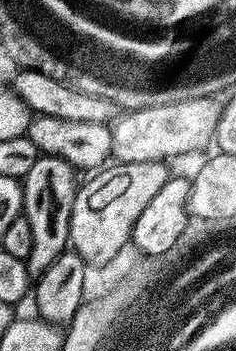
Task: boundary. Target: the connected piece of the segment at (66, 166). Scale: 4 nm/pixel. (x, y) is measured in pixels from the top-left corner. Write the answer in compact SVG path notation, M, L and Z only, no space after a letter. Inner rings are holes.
M41 155L32 169L23 180L23 210L24 215L32 226L33 250L28 259L25 260L28 271L33 277L42 275L45 268L53 263L57 256L63 254L68 248L71 232L72 201L75 199L77 182L73 177L74 167L63 158L56 155Z

